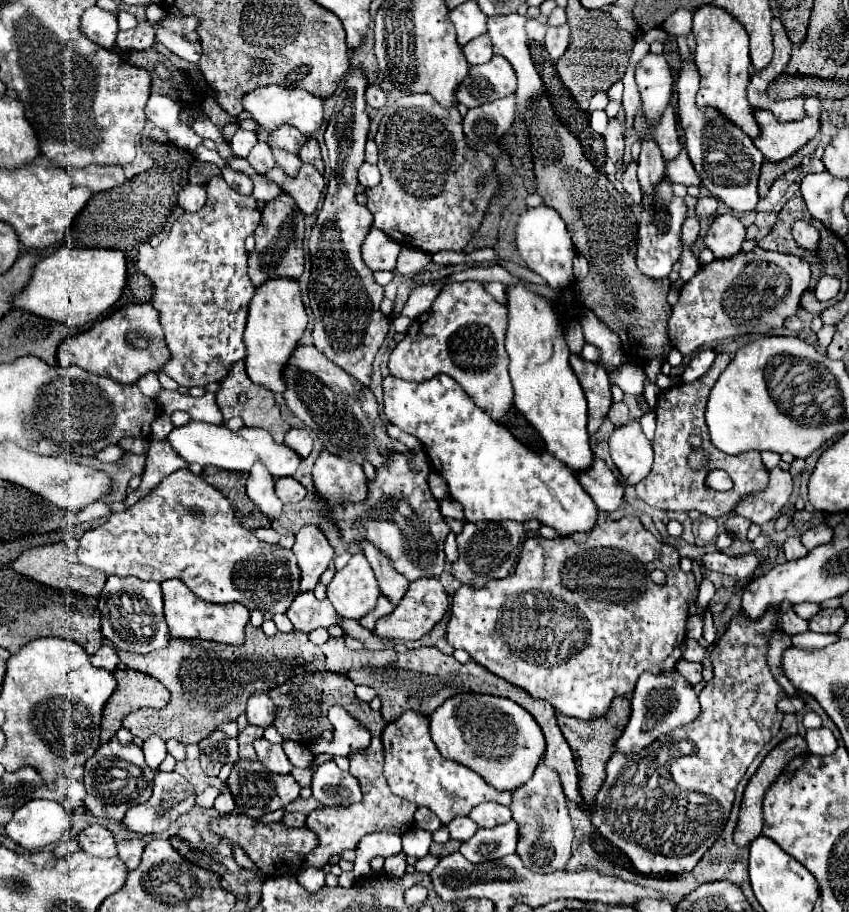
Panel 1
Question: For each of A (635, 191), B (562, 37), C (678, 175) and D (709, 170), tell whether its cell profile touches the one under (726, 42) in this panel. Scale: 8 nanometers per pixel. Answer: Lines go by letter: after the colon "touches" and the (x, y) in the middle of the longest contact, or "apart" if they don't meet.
A: apart
B: apart
C: apart
D: touches (715, 108)

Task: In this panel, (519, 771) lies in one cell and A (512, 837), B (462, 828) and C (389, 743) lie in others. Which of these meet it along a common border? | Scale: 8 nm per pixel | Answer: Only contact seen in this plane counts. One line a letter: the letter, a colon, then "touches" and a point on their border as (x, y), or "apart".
A: apart
B: apart
C: touches (458, 762)

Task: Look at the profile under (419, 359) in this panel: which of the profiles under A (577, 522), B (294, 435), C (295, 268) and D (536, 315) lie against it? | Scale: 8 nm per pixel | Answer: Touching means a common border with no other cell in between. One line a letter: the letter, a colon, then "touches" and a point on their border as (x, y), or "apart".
A: touches (458, 384)
B: apart
C: apart
D: touches (508, 356)

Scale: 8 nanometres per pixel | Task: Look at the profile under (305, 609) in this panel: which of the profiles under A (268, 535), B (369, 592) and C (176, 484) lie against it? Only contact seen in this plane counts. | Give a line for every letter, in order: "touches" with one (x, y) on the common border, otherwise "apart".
A: apart
B: touches (334, 608)
C: touches (290, 603)

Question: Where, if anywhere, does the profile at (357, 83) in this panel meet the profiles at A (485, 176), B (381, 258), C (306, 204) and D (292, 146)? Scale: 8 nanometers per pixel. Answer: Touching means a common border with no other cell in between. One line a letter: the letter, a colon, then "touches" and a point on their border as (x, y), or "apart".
A: touches (372, 215)
B: touches (361, 253)
C: touches (320, 199)
D: apart

